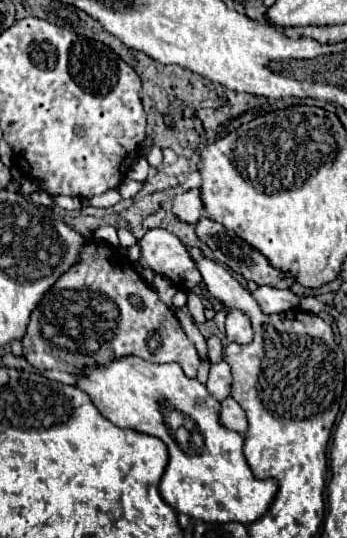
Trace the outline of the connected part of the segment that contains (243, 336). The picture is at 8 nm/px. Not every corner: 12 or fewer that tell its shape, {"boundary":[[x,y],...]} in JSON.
{"boundary":[[240,310],[226,314],[226,340],[252,342],[252,326]]}

